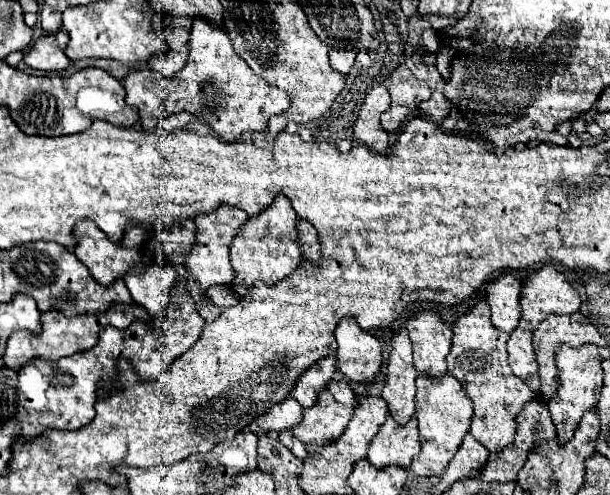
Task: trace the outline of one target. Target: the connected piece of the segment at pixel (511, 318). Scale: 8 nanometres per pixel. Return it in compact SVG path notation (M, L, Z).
M504 273L486 285L486 301L492 311L492 323L504 333L510 333L522 315L518 303L522 287L520 277L512 273Z

